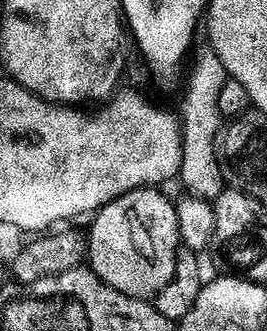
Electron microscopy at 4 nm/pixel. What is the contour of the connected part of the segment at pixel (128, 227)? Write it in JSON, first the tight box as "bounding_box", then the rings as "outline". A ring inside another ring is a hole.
{"bounding_box":[84,186,180,300],"outline":[[[152,186],[130,190],[98,207],[89,219],[90,235],[88,232],[84,238],[88,268],[104,284],[124,292],[124,296],[150,300],[172,280],[180,249],[177,212],[175,203],[160,191]]]}

